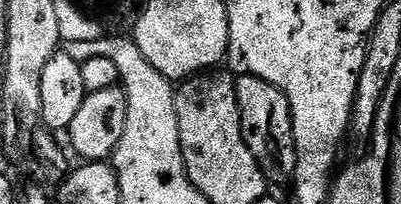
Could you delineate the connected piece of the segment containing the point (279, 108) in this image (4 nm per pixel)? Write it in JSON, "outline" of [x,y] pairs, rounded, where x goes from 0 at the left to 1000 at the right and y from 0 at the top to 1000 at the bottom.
{"outline":[[[603,353],[589,382],[589,490],[599,510],[599,618],[608,647],[608,696],[633,765],[648,824],[676,897],[731,877],[738,843],[738,686],[733,681],[733,593],[718,471],[698,451],[668,392]]]}

